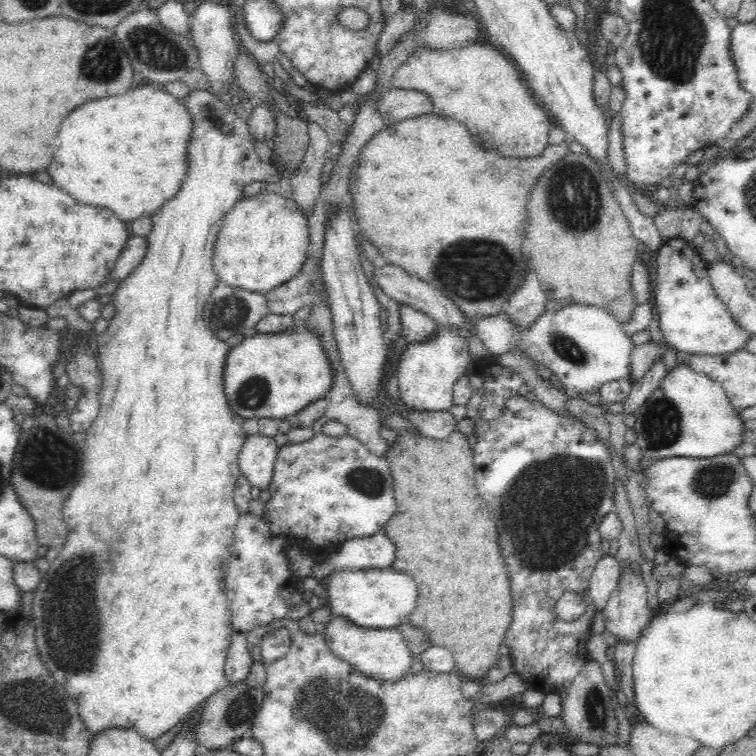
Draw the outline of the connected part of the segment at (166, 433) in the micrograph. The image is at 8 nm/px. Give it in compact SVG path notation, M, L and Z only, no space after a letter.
M199 88L189 91L179 101L192 117L193 126L185 154L187 167L184 180L179 191L154 214L148 216L152 226L145 237L148 243L146 255L132 273L117 284L111 299L116 314L107 320L104 329L97 333L96 351L103 371L100 410L90 428L85 431L86 439L82 444L83 478L72 488L68 500L64 502L63 512L68 525L68 536L58 548L56 560L51 562L48 572L42 574L34 590L36 646L54 679L64 685L74 700L78 700L80 716L87 728L92 734L104 732L108 728L133 729L150 741L167 733L181 718L186 718L190 712L202 706L212 694L232 684L225 673L233 630L224 578L229 566L233 530L240 516L233 497L235 482L241 475L238 457L248 434L242 425L244 419L229 408L224 392L224 363L231 345L214 335L204 319L204 310L219 282L213 270L213 255L224 216L244 197L246 185L254 181L276 183L282 177L269 162L262 161L256 155L248 121L241 119L232 108L222 103L219 96L215 96L210 90Z

